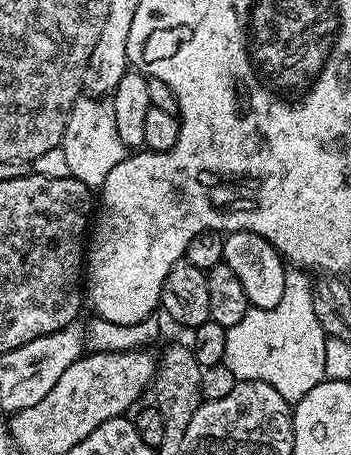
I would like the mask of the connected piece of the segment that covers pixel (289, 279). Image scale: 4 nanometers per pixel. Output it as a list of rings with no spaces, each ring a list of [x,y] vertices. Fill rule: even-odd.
[[[289,270],[285,273],[283,282],[283,298],[279,298],[279,306],[274,308],[250,307],[247,314],[243,314],[240,322],[235,326],[225,329],[227,334],[227,350],[223,363],[235,374],[238,382],[242,380],[258,380],[271,390],[279,390],[279,394],[290,402],[302,400],[315,386],[319,386],[325,379],[323,370],[323,346],[325,345],[325,334],[323,328],[316,318],[314,309],[313,287],[310,277],[301,270]]]

